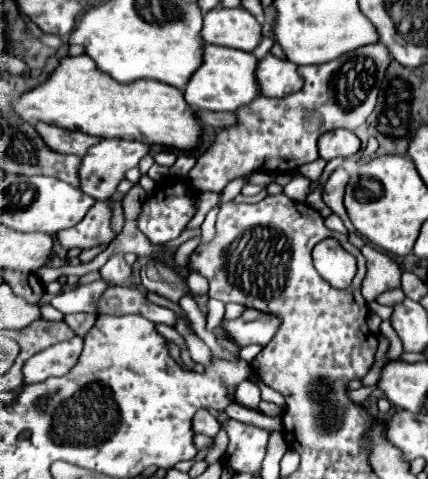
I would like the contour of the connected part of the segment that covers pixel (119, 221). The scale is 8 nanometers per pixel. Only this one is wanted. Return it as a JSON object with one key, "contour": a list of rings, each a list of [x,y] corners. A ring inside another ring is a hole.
{"contour":[[[104,200],[112,206],[112,224],[114,224],[114,236],[118,236],[122,232],[122,226],[124,226],[124,210],[122,210],[122,204],[120,202],[114,202],[114,200]]]}

